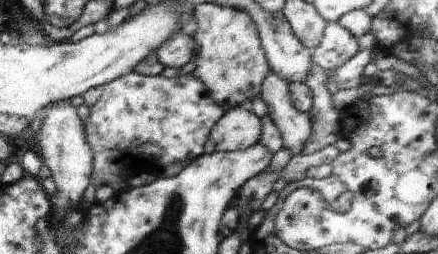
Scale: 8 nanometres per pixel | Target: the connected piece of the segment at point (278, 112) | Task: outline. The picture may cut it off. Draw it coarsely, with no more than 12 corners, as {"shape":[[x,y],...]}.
{"shape":[[270,71],[259,97],[283,145],[301,154],[313,129],[311,112],[293,107],[289,82]]}

